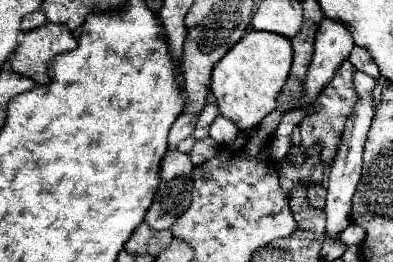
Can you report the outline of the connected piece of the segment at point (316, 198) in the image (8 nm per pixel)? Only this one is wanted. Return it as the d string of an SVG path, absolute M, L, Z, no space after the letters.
M322 185L308 189L308 203L316 209L324 209L326 201L326 189Z

